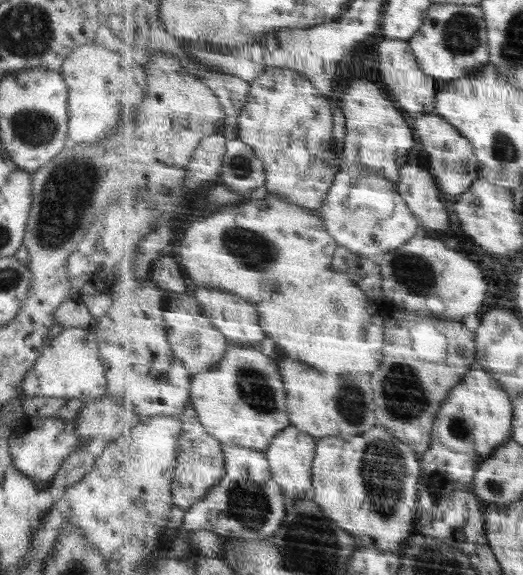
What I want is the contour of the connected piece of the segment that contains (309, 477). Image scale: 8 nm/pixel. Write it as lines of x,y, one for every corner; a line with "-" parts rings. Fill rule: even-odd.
297,426
284,429
278,437
275,438
273,445
266,453
271,462
272,470
275,474
275,481
279,482
285,493
288,493
290,500
303,500
304,494
308,490
315,488
314,483
314,466
318,453
319,441
309,432
298,428

